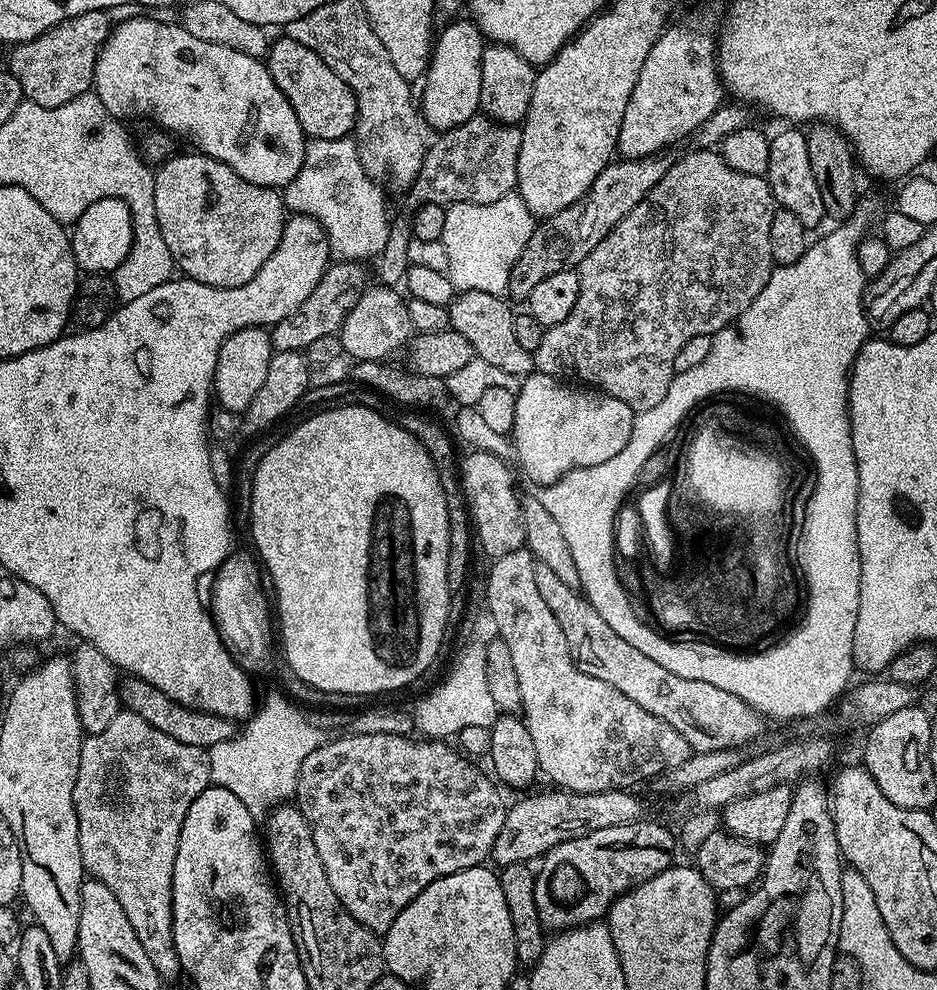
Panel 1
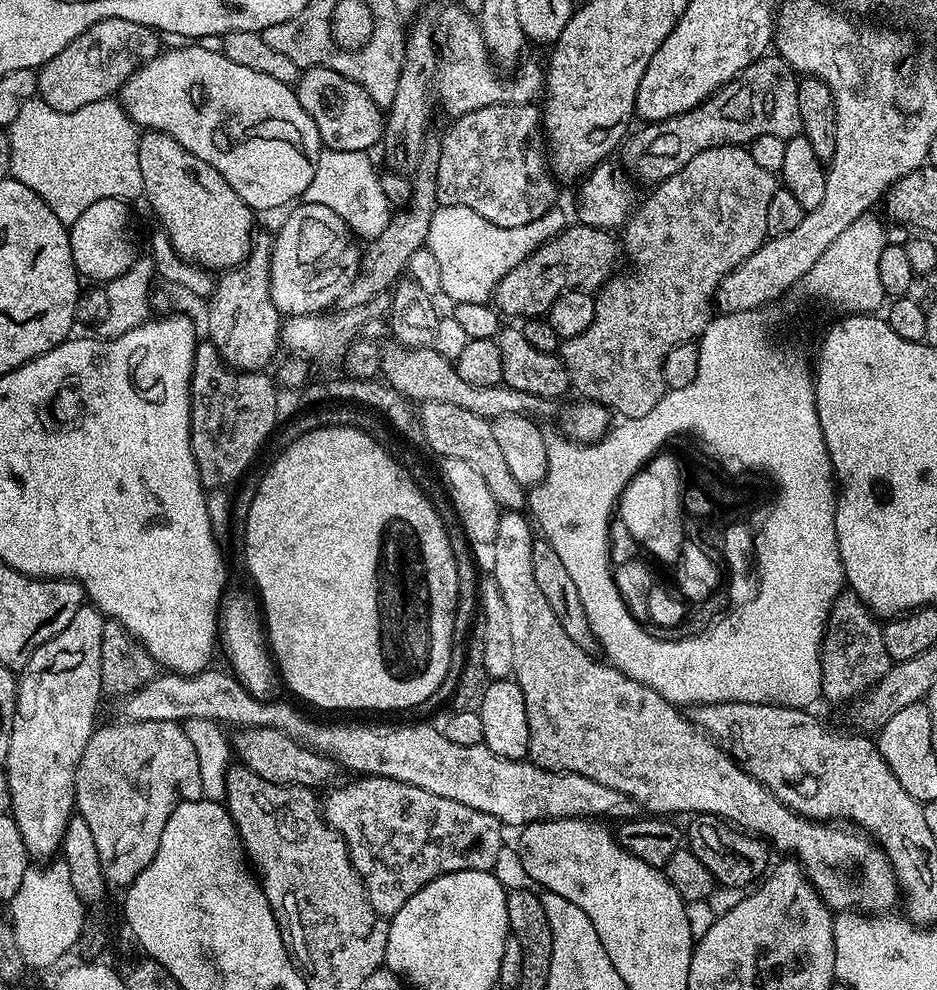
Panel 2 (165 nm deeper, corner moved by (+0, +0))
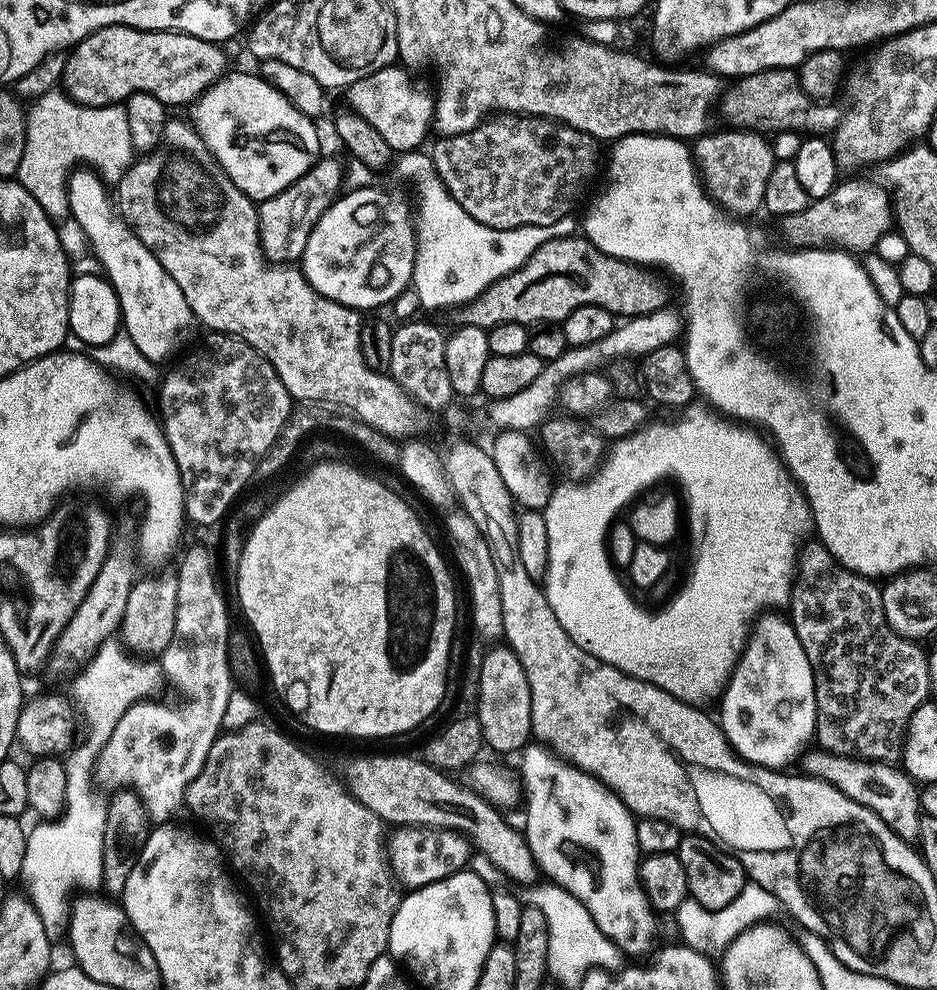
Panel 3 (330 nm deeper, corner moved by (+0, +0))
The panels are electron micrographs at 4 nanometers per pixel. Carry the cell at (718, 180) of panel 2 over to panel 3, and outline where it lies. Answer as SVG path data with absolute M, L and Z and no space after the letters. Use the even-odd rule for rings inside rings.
M747 130L724 131L728 132L709 131L691 145L690 151L705 193L725 213L736 218L748 218L744 216L761 211L766 182L770 179L770 170L776 165L777 159L772 153L771 143L761 133Z

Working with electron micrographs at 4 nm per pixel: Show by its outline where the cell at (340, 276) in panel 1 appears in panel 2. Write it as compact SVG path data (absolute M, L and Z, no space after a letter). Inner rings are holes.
M429 134L422 146L422 158L418 158L418 166L410 173L412 193L407 206L393 211L392 220L386 226L386 230L382 230L378 238L367 241L360 258L360 273L353 278L348 289L340 295L338 304L339 307L342 306L341 309L361 308L366 302L381 299L401 279L414 250L427 245L427 232L430 230L431 219L434 218L438 207L436 183L438 182L439 157L440 136Z

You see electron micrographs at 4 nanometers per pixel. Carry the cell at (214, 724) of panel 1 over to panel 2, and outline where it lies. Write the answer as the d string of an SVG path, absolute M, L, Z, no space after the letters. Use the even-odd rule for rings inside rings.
M240 728L237 733L237 736L233 735L230 740L230 747L235 759L243 764L245 768L249 768L254 774L258 774L258 778L266 778L266 782L299 784L302 788L320 790L320 787L323 789L335 781L332 779L336 776L338 765L332 757L323 756L320 752L315 752L313 748L304 747L303 744L298 743L294 738L282 734L282 730L274 730L273 728Z

